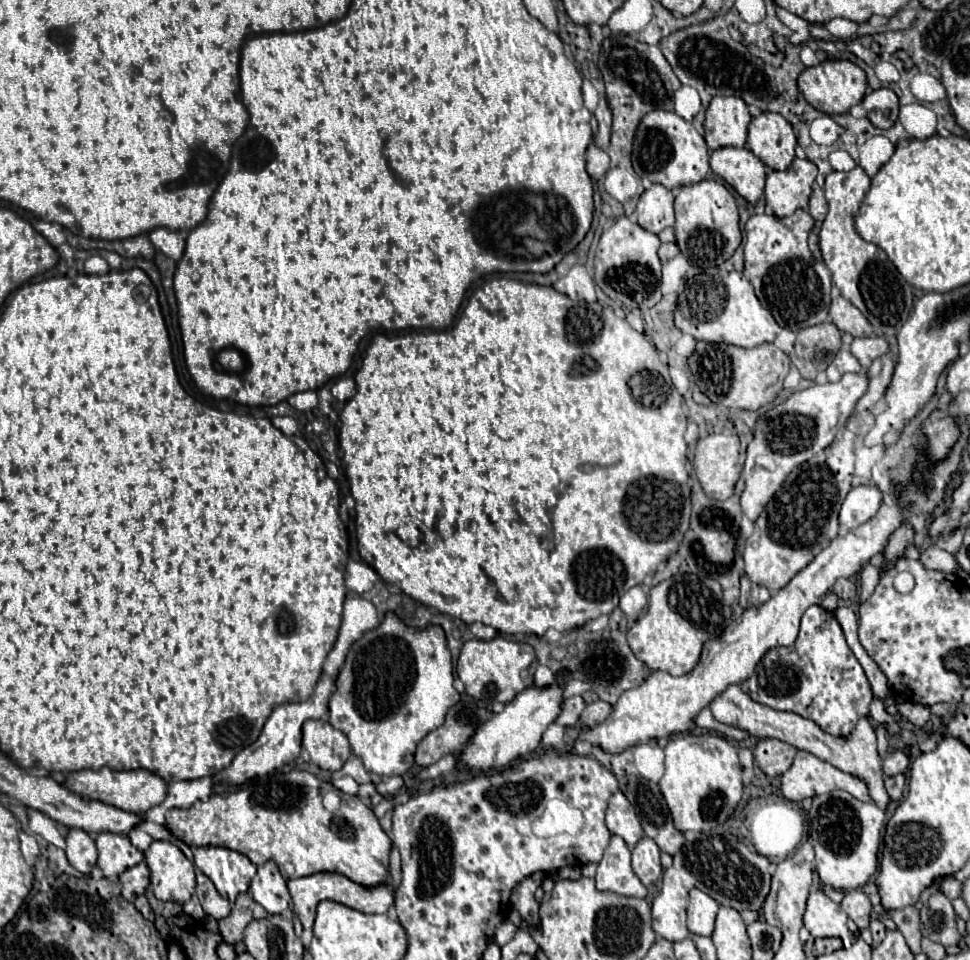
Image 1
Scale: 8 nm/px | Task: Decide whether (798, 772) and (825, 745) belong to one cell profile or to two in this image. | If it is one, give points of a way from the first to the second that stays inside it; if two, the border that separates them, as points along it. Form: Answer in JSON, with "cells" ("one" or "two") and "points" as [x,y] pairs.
{"cells":"two","points":[[797,750],[805,750],[810,752],[810,754],[814,754],[820,760],[832,764],[838,770],[852,774],[853,777],[861,780],[864,784]]}

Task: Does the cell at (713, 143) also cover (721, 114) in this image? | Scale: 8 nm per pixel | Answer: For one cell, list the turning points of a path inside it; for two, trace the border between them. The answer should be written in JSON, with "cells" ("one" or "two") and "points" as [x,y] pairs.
{"cells":"one","points":[[718,129]]}

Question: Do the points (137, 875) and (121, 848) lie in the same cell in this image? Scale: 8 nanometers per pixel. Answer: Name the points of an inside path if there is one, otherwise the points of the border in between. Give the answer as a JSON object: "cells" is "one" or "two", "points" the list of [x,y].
{"cells":"two","points":[[117,880],[122,872],[144,861]]}

